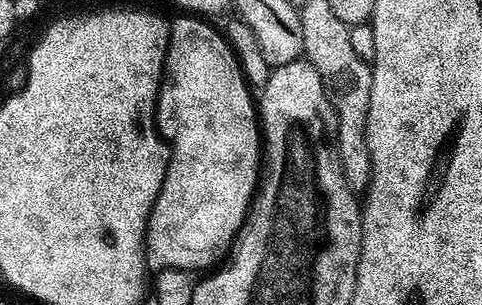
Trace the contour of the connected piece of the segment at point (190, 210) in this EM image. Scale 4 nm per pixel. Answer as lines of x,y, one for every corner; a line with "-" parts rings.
179,16
176,22
172,21
169,26
169,37
167,40
167,61
163,71
163,80
159,92
158,114
160,123
172,122
175,125
175,143
170,143
171,161
167,163
167,175
161,184
161,192
151,209
151,215
147,218
147,237
145,239
145,262
152,271
158,272
165,269
179,269
188,272
203,270
206,266
214,267
223,253
226,255
232,243
234,243
239,230
243,226
243,219
247,217
248,209
253,201
253,195
257,190
257,183
261,178
261,122
257,117
257,106
253,101
252,91
249,83
243,77
239,69
239,59
222,33
214,30
210,21
199,16

